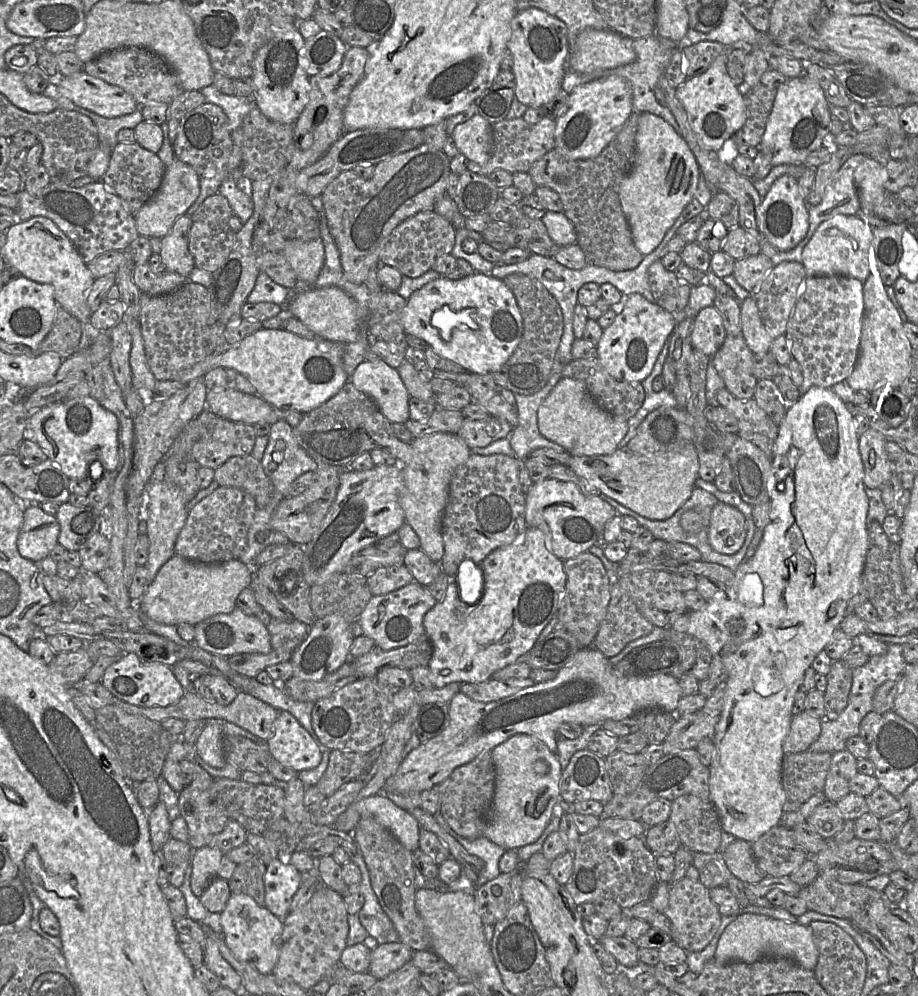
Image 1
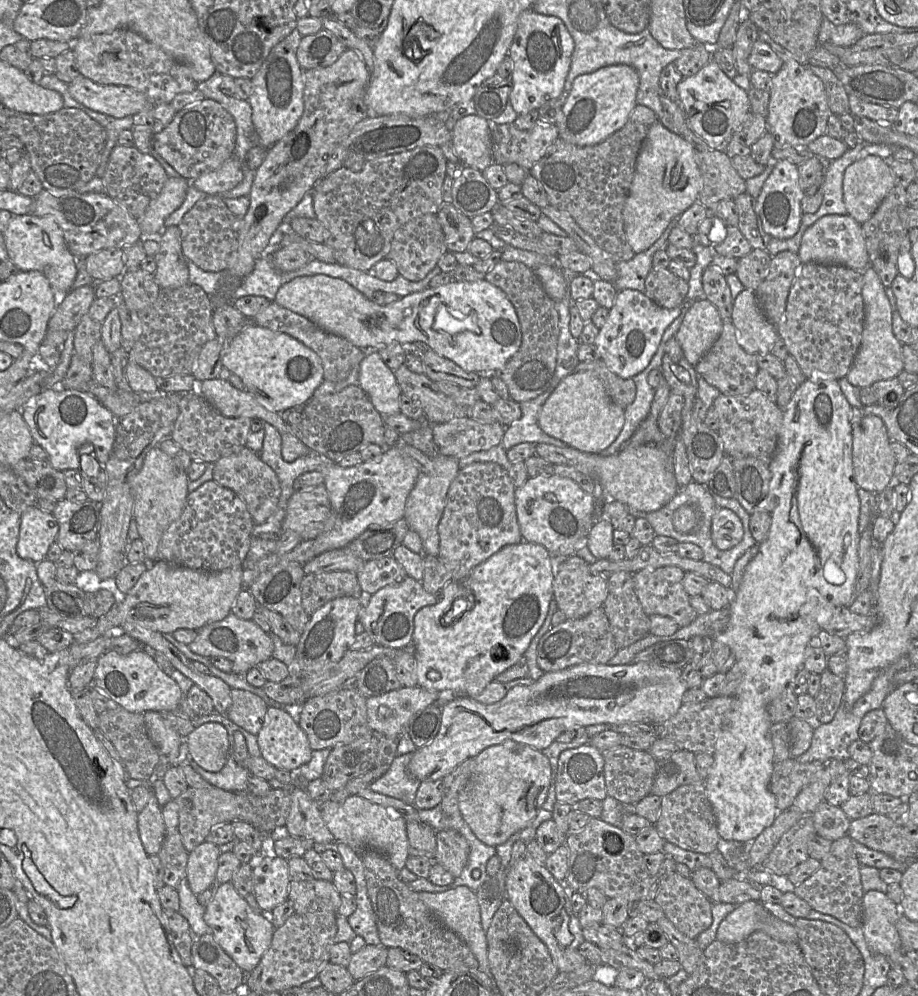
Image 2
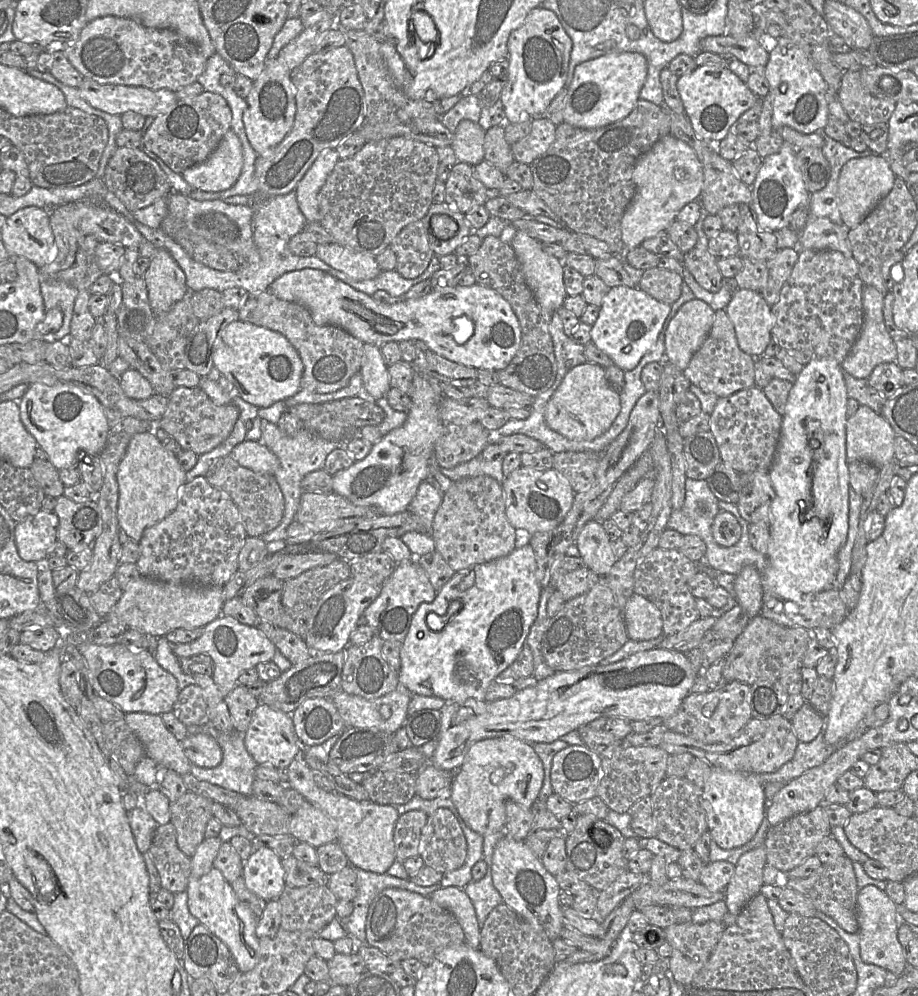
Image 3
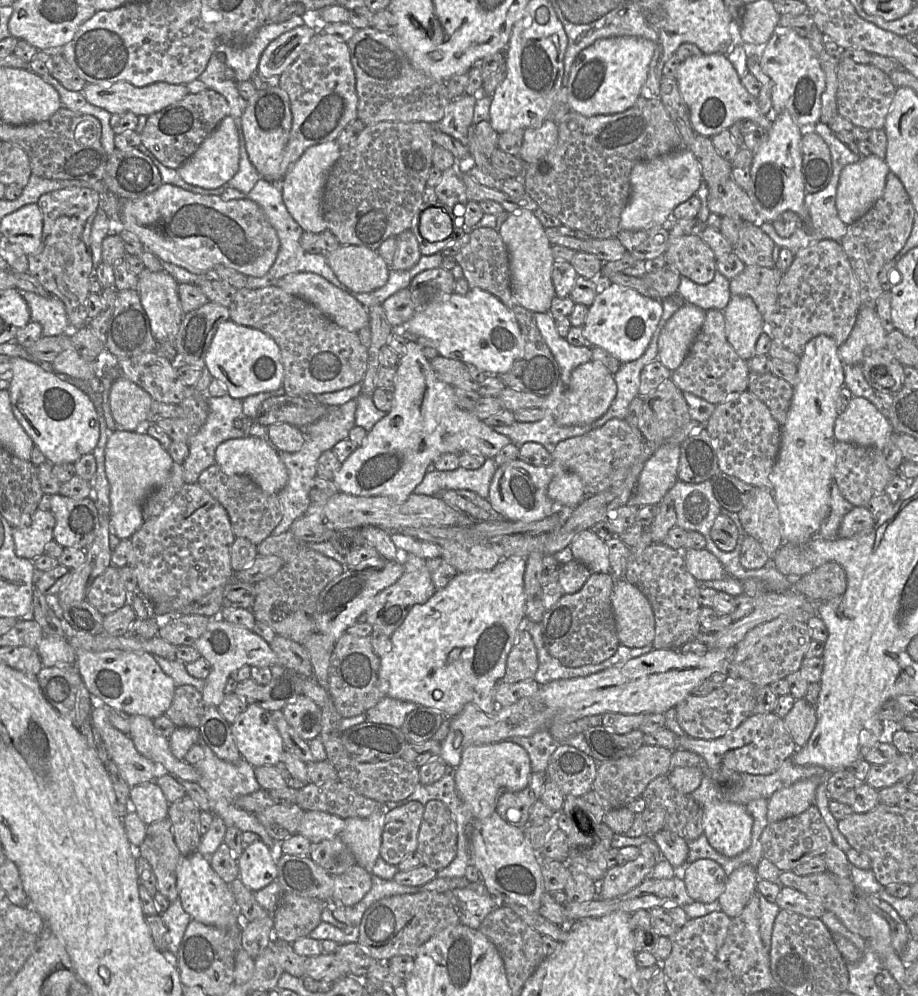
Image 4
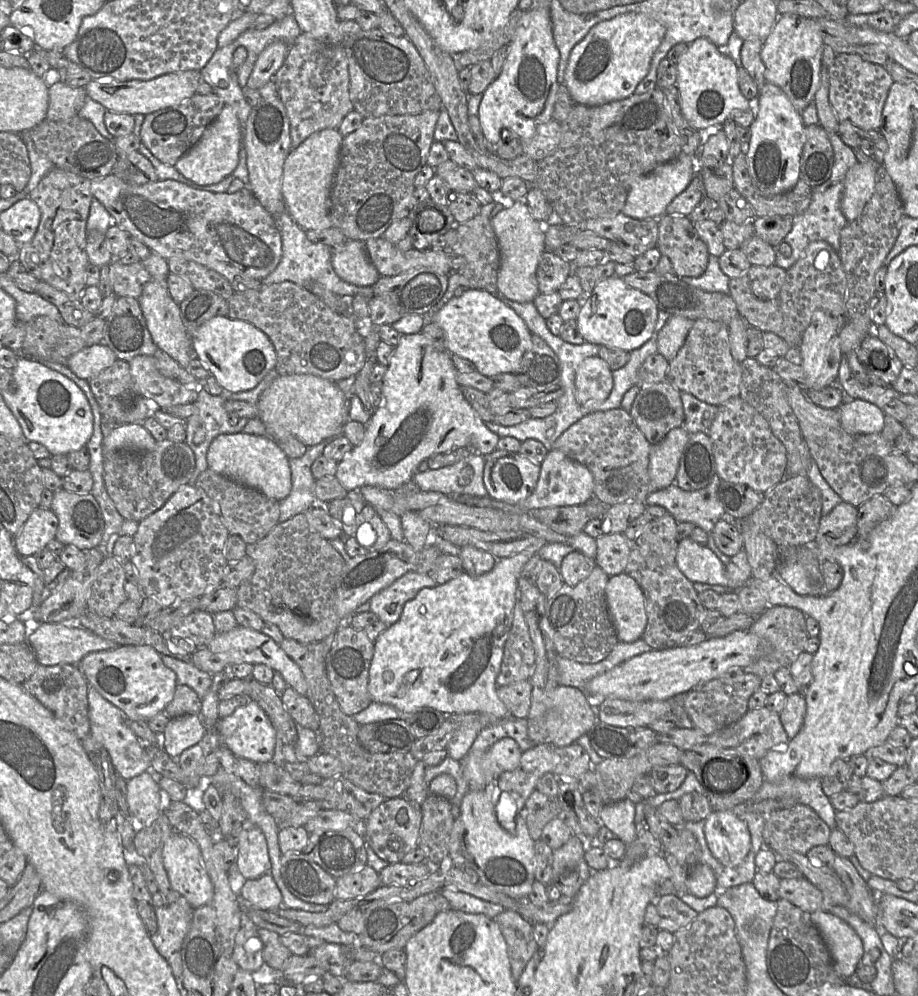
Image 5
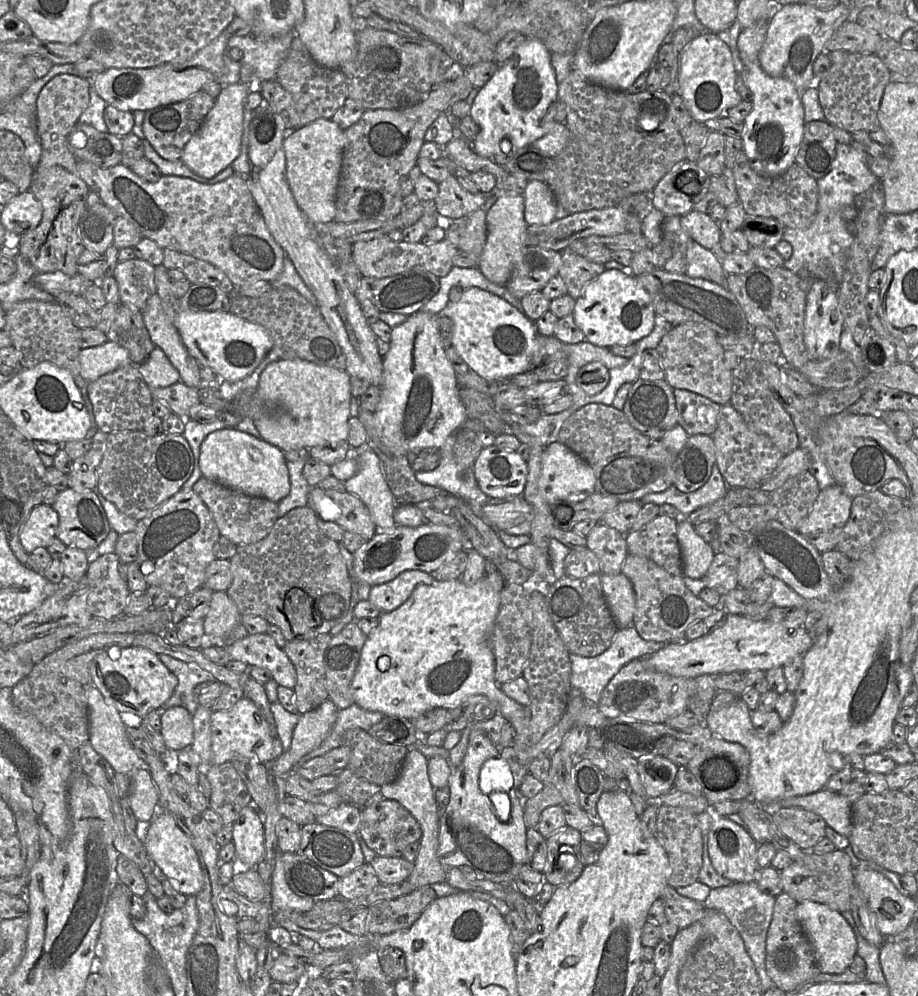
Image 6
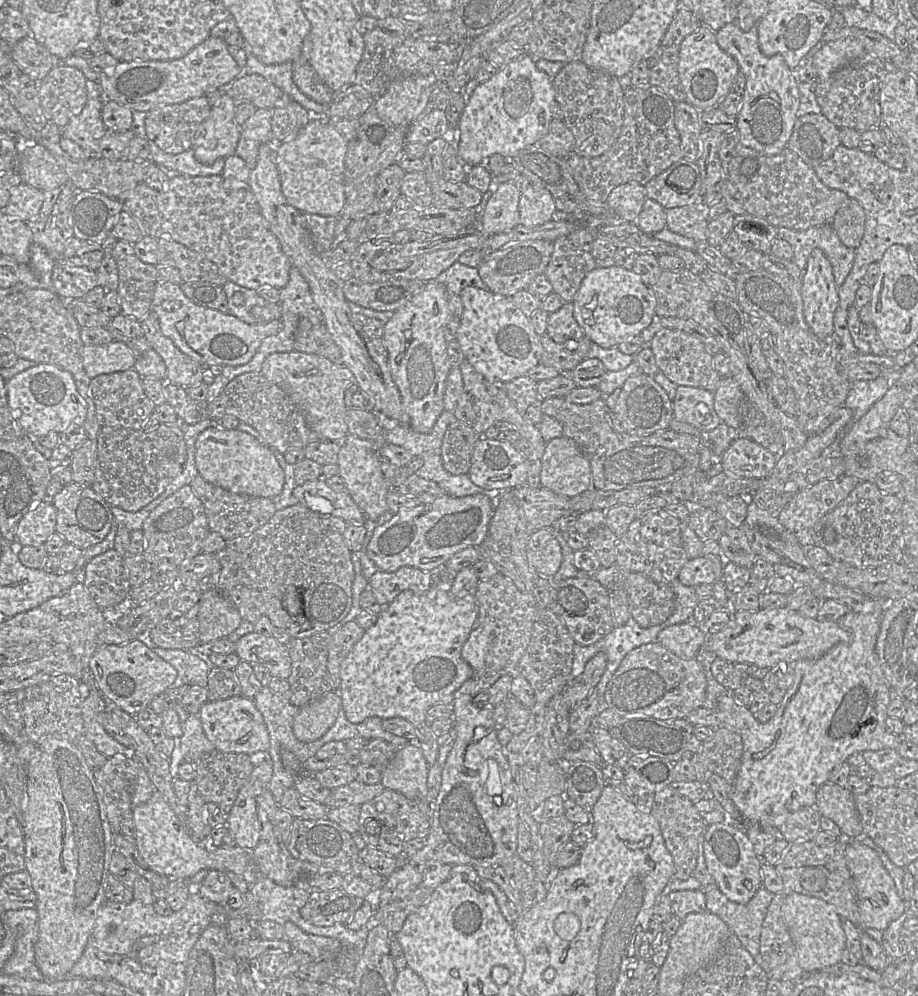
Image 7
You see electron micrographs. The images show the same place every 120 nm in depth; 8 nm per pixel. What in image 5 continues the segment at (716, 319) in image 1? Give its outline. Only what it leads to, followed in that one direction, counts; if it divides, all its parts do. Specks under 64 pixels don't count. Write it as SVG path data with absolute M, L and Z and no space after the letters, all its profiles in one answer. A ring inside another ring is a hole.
M671 316L658 333L657 351L666 360L672 360L683 346L695 320Z

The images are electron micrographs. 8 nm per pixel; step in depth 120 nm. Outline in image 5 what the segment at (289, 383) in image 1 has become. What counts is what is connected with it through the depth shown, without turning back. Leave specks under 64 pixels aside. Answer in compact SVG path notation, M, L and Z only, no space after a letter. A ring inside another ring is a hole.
M215 316L202 324L191 336L193 357L200 359L224 390L242 392L255 388L275 368L277 354L269 337L253 324Z

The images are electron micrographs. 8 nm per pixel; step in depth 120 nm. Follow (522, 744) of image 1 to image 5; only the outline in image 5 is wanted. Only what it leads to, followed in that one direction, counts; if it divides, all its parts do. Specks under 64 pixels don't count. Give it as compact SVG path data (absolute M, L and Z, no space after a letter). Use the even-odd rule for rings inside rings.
M509 737L495 742L484 753L468 752L462 762L462 771L469 789L480 790L505 771L520 765L522 750Z

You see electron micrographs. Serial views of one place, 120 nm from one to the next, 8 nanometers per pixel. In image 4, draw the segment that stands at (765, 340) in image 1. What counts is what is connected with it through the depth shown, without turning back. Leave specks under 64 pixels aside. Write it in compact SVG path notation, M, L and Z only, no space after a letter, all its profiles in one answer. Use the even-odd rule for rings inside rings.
M732 295L728 305L723 310L727 340L739 357L748 361L755 356L755 344L765 330L763 316L754 301L748 296Z

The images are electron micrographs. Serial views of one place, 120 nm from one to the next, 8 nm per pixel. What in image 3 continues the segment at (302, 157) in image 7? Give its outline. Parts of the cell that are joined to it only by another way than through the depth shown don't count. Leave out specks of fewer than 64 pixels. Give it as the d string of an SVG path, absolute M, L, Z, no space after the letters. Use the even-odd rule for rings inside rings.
M336 149L323 150L297 184L297 203L308 222L320 223L319 192L339 160Z

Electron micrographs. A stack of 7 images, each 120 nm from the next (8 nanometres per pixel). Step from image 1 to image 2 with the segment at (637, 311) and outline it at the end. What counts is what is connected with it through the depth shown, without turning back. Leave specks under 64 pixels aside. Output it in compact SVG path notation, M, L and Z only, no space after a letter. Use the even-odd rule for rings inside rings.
M625 289L618 291L614 305L609 309L607 319L604 325L599 328L599 333L594 341L600 359L602 359L606 366L617 376L624 379L633 378L649 365L658 349L664 331L679 316L679 314L680 307L672 309L660 307L638 290Z

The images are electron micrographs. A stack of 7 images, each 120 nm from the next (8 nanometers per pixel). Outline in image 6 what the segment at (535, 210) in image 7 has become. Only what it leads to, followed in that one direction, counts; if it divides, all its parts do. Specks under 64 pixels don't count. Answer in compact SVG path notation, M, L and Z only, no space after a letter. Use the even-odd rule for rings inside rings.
M528 181L524 191L524 218L528 226L547 225L555 219L558 209L550 186L542 181Z

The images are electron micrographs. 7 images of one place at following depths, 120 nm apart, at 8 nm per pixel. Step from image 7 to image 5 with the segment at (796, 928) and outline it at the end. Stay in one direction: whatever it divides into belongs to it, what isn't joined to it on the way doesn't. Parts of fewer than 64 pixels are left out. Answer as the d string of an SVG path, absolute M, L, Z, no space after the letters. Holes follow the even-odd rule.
M829 911L812 912L810 918L830 951L836 973L843 979L853 975L864 952L855 930Z

